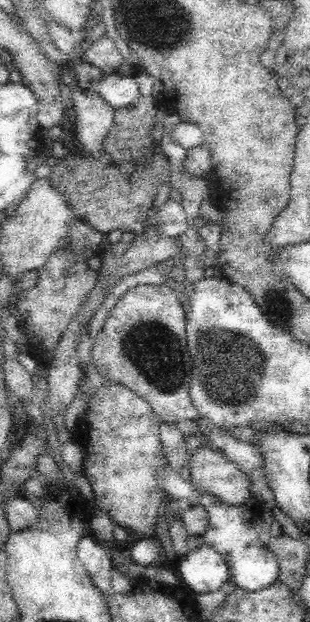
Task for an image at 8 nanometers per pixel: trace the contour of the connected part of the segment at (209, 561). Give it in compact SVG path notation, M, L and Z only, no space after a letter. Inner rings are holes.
M203 543L181 557L178 572L193 595L217 592L229 578L224 556L209 544Z

